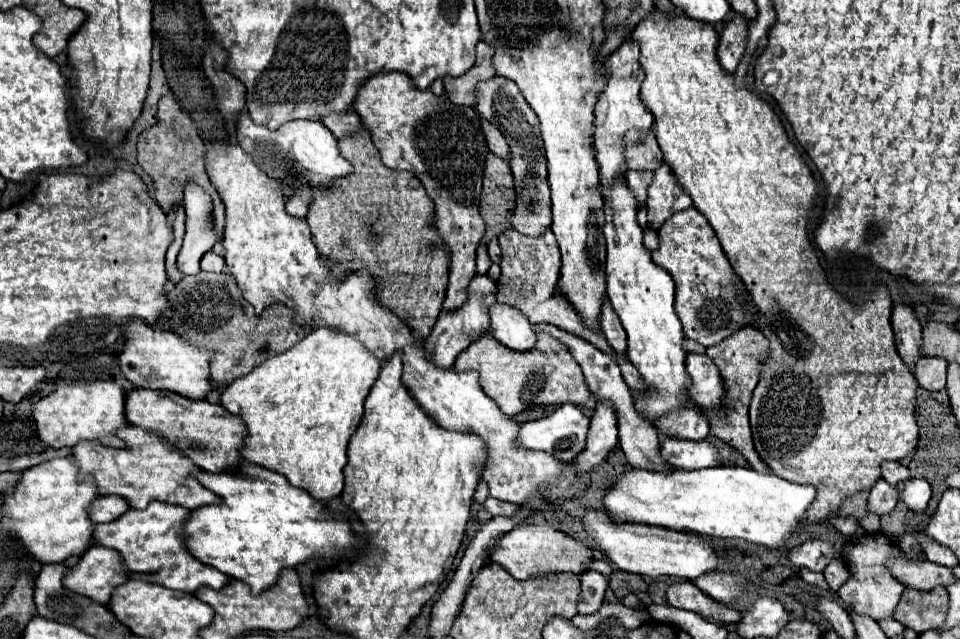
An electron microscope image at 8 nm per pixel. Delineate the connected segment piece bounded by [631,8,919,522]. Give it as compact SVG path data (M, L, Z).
M653 8L641 22L639 26L633 30L631 36L633 42L639 44L641 48L641 66L645 70L645 80L641 84L641 102L645 104L645 108L653 114L655 118L655 136L657 142L661 146L665 164L671 166L671 172L675 174L677 184L691 196L693 206L707 218L707 222L711 224L711 228L715 230L721 248L729 260L729 264L733 266L735 274L743 280L753 306L757 310L757 328L761 334L765 334L765 338L771 344L771 352L769 358L761 364L761 378L759 384L753 392L751 398L751 406L749 406L749 418L751 418L751 430L753 430L753 442L755 448L759 452L759 456L765 460L765 464L773 470L773 474L789 480L789 482L797 482L797 484L813 484L817 488L817 498L811 504L811 508L805 514L805 522L819 522L825 520L829 516L833 516L839 506L841 500L845 496L851 496L859 490L869 490L881 476L881 462L885 460L903 460L905 456L909 456L917 442L919 442L919 428L915 422L915 396L917 396L917 380L913 376L913 372L909 370L909 366L905 366L905 362L901 362L901 356L897 354L895 348L895 338L893 338L893 330L891 330L891 296L887 292L887 286L883 282L875 284L875 292L871 292L871 298L865 300L865 304L853 304L847 298L843 298L835 286L827 280L825 270L821 268L819 262L819 254L817 250L813 250L811 246L811 238L809 238L809 214L815 206L815 198L817 198L817 182L809 170L809 166L803 162L801 154L797 152L797 148L787 140L785 128L781 124L781 120L777 118L777 114L771 110L771 106L761 100L757 94L753 94L747 88L737 88L735 86L735 76L721 70L721 64L717 62L717 42L719 42L719 34L711 24L705 22L697 22L691 20L689 16L685 16L683 12L661 12L657 8Z

